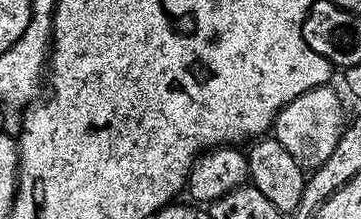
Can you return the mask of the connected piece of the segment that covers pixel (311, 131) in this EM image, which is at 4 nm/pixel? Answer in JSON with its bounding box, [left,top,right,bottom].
[270,85,345,173]

